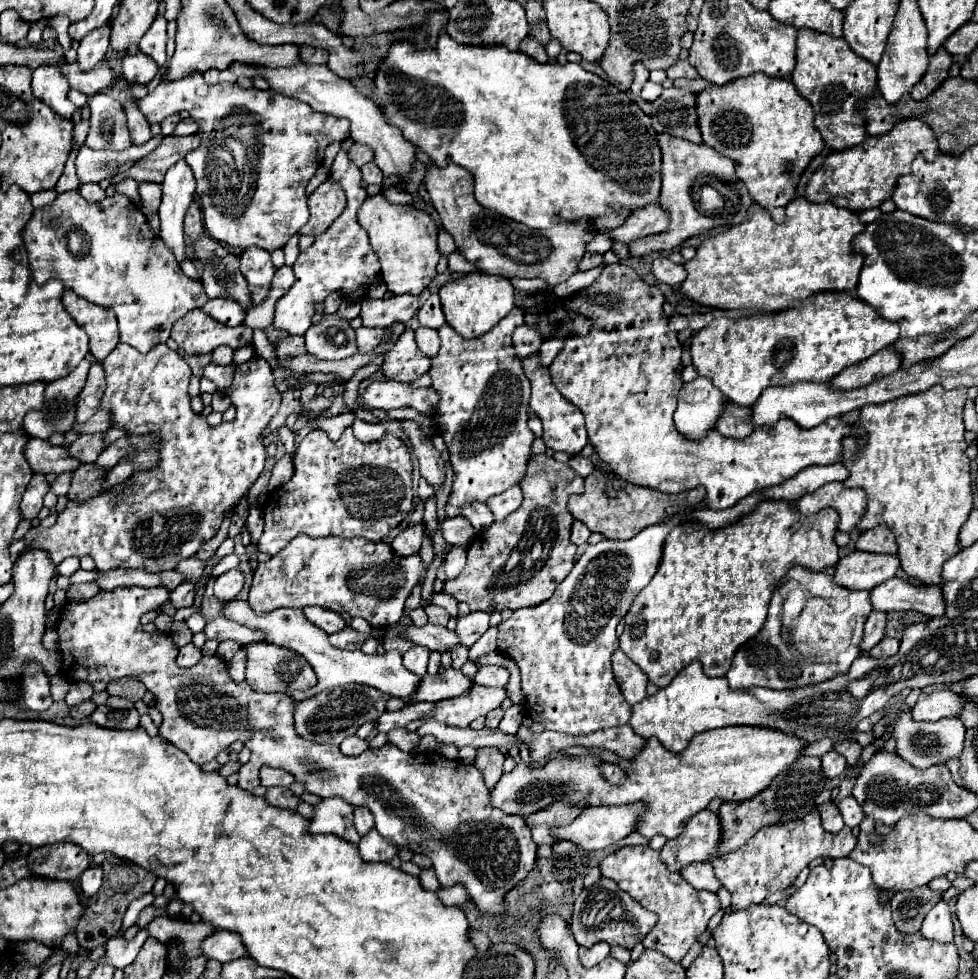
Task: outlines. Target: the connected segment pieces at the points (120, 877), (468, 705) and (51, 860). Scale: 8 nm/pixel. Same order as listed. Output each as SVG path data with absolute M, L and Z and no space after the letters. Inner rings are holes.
M106 856L102 870L104 870L104 884L102 884L100 892L96 892L96 896L92 896L88 900L84 916L76 928L78 944L86 950L92 950L96 946L106 944L106 940L120 930L124 912L130 906L130 902L152 892L152 886L156 882L156 876L152 876L152 872L148 872L148 870L128 862L128 860L122 860L118 856Z
M474 686L472 690L464 692L458 698L442 700L432 712L432 718L450 726L468 726L474 718L480 714L486 716L490 710L498 708L502 700L506 698L504 688L484 688L484 686Z
M66 842L34 848L28 854L28 868L32 868L34 874L62 880L78 880L90 862L92 860L86 852Z

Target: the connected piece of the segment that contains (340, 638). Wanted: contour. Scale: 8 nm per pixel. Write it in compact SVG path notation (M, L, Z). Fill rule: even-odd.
M350 626L332 634L330 636L330 642L336 646L336 648L342 648L342 650L360 650L360 646L364 644L364 636L360 636L356 630L352 630Z

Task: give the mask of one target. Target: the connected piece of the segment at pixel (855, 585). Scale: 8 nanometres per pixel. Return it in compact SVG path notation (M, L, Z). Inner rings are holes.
M854 550L838 560L836 582L850 590L872 590L878 584L896 576L900 568L898 554L872 554Z

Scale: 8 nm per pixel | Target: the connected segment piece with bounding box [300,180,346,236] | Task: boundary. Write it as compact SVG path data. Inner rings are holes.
M332 180L322 182L308 196L310 220L300 230L300 234L310 234L310 236L322 234L340 216L340 212L344 210L344 204L346 204L344 190L336 182L332 182Z

